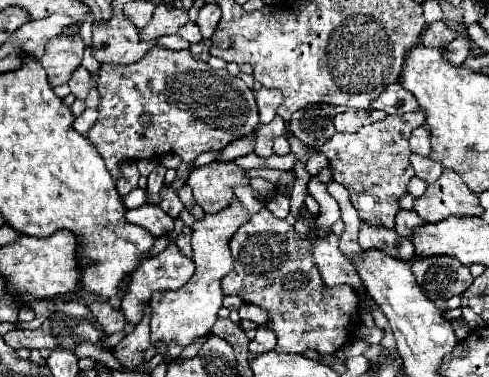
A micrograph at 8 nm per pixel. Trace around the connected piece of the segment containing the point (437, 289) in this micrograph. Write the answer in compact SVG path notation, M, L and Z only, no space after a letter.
M429 257L413 261L413 275L421 283L429 299L451 299L461 295L473 283L471 271L467 265L459 263L453 257Z

